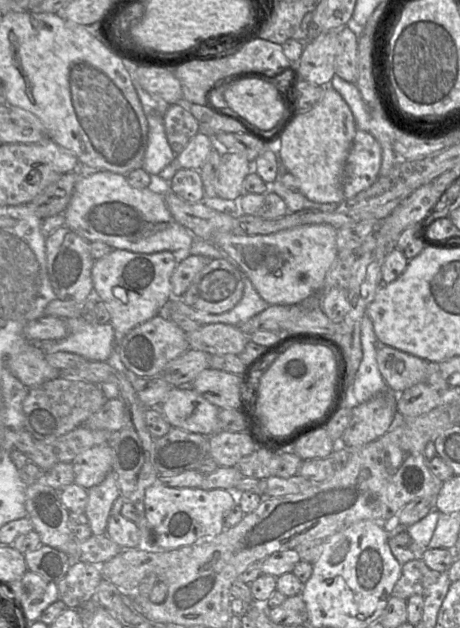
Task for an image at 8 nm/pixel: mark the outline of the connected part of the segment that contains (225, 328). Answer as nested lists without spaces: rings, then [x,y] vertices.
[[[214,323],[202,325],[198,330],[187,334],[189,349],[211,355],[240,354],[249,337],[238,326]]]

